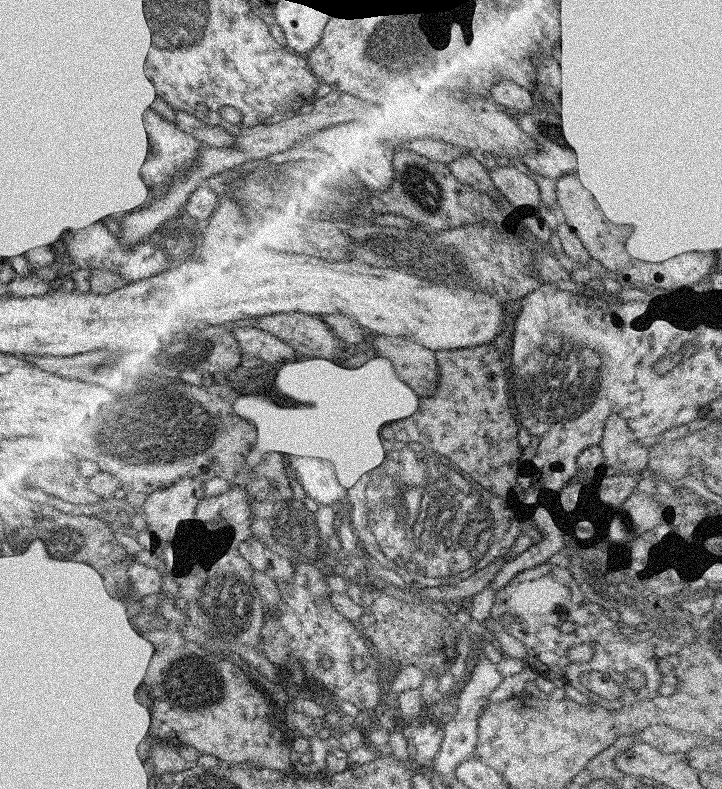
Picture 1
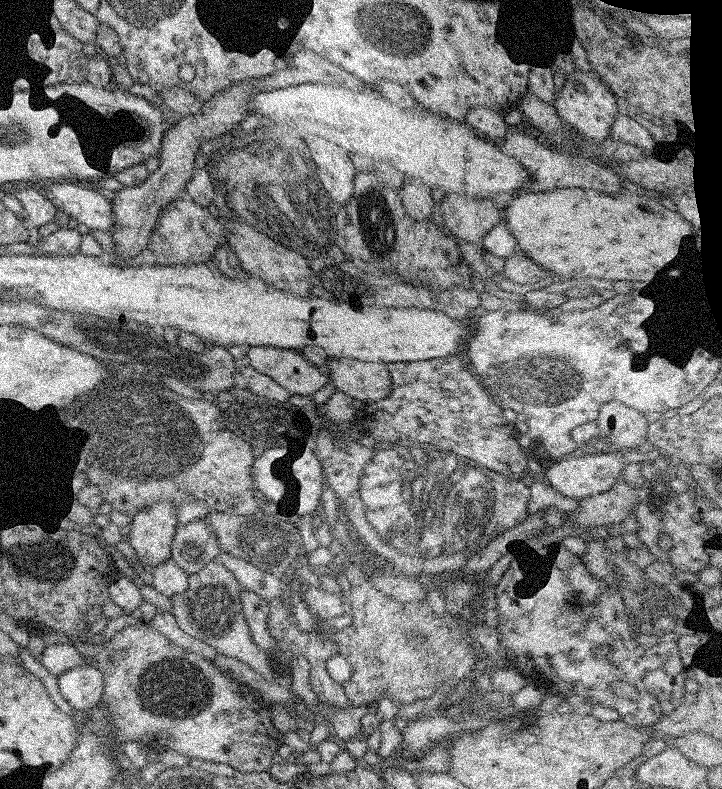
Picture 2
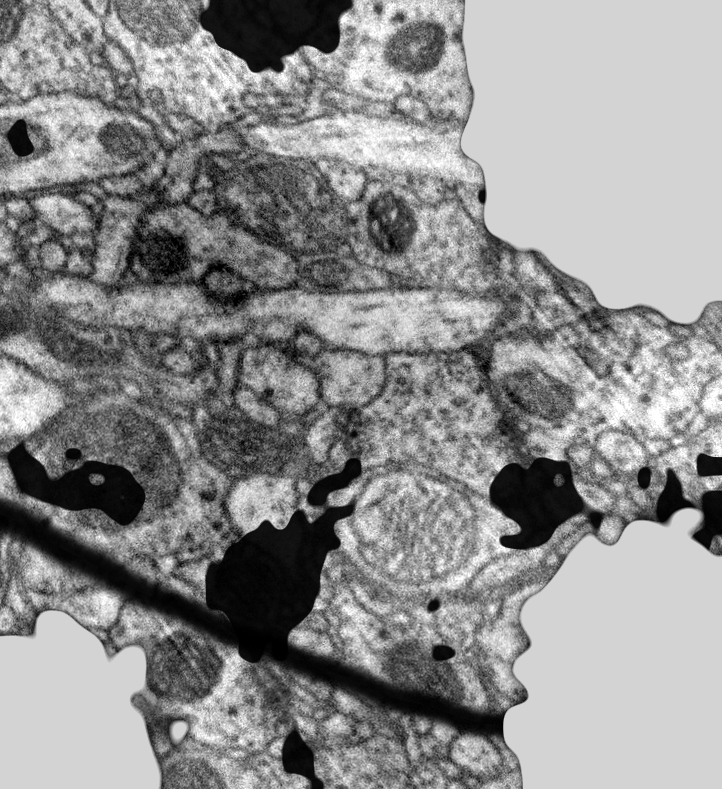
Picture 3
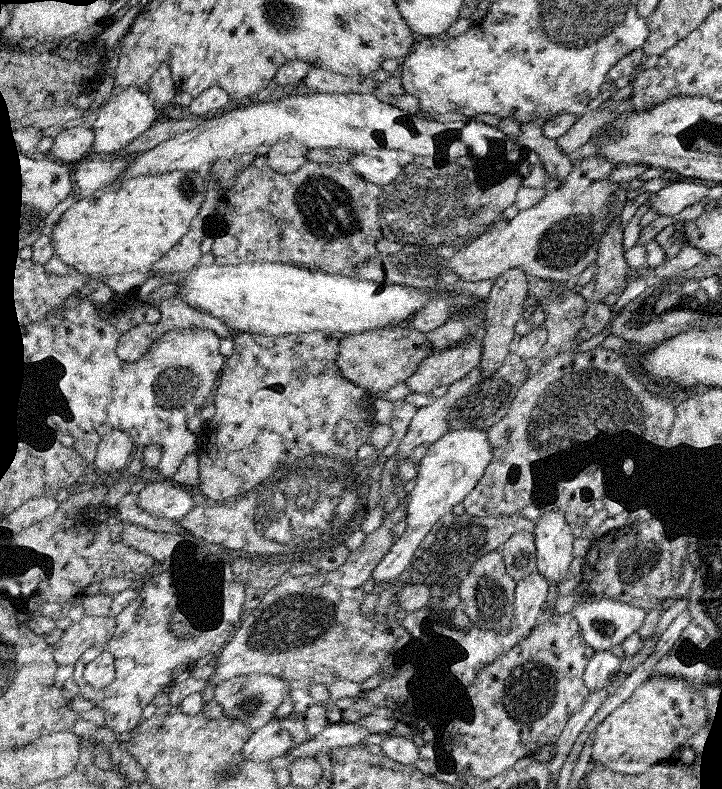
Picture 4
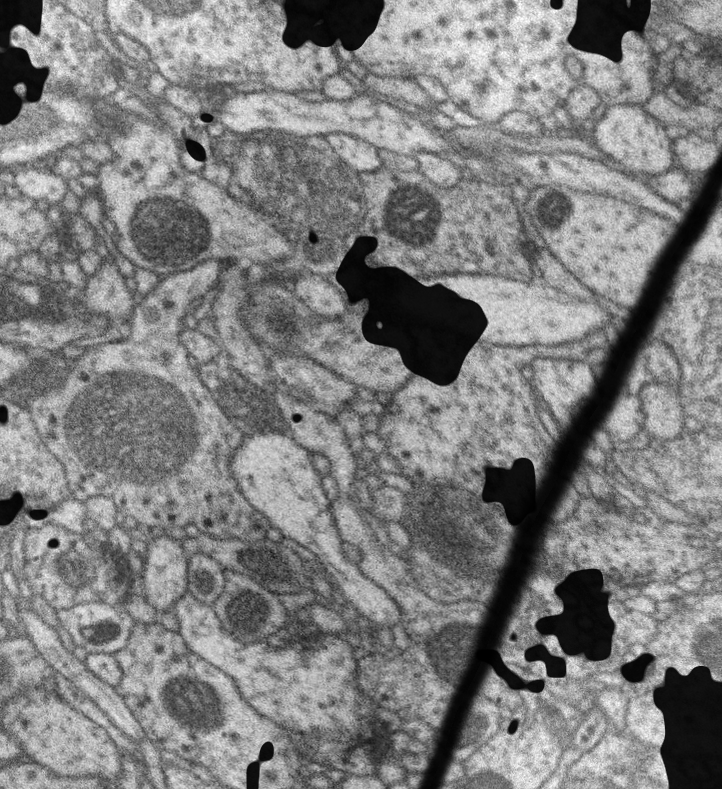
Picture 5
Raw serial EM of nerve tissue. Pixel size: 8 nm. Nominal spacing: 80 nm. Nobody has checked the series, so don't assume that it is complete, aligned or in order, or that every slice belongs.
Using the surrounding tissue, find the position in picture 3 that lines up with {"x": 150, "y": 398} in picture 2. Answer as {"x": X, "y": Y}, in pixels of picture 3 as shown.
{"x": 130, "y": 426}

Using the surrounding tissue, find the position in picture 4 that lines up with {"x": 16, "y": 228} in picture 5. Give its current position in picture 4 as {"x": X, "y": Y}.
{"x": 705, "y": 230}

